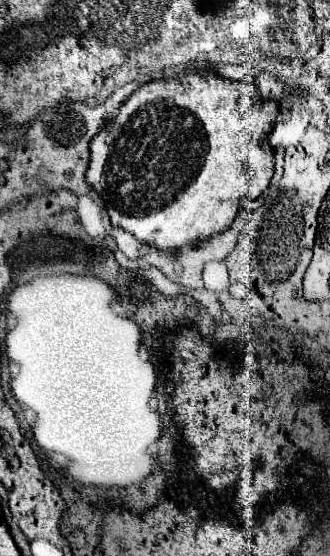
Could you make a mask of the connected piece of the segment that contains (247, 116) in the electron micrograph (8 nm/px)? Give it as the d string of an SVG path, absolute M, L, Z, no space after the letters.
M189 72L181 80L157 80L143 84L121 106L115 122L109 122L91 140L91 164L87 184L105 202L111 224L127 230L139 242L163 252L197 246L225 232L239 214L241 202L259 198L273 176L273 150L265 144L277 104L263 100L253 80L231 82L213 74Z

